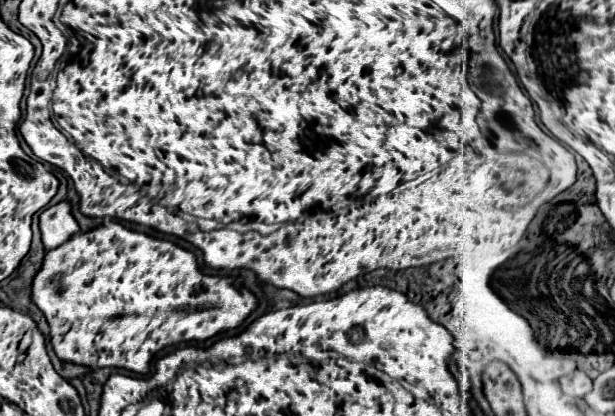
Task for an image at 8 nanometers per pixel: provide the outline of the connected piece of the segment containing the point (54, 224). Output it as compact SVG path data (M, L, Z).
M62 200L62 202L46 208L40 214L40 232L42 232L42 242L44 242L46 250L56 248L58 244L66 242L78 230L80 230L78 222L72 216L72 204L68 200Z

